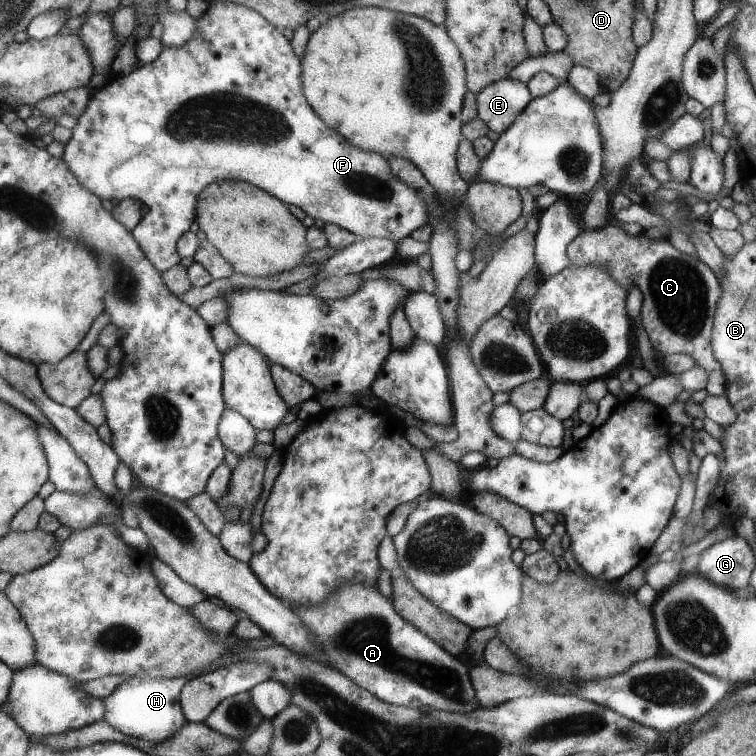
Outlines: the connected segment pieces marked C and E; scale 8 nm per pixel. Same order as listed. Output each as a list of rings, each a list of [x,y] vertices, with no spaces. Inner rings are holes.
[[[608,222],[595,230],[582,230],[566,246],[568,262],[575,266],[593,265],[600,267],[623,290],[628,290],[632,284],[640,290],[641,295],[641,326],[650,340],[652,350],[658,355],[681,353],[692,356],[695,365],[707,371],[707,395],[721,396],[726,392],[726,378],[722,373],[718,359],[714,357],[711,348],[711,334],[713,330],[715,310],[719,306],[722,288],[714,271],[706,263],[697,260],[696,256],[685,256],[677,250],[665,237],[650,239],[643,233],[628,235],[622,227],[613,226]]]
[[[501,79],[499,82],[492,82],[476,94],[476,116],[486,124],[488,130],[501,134],[515,122],[522,110],[530,104],[531,99],[530,89],[526,83]]]

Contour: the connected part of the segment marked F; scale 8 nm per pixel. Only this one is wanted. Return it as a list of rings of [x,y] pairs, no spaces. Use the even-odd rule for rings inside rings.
[[[215,1],[207,3],[206,11],[198,19],[194,19],[196,29],[190,41],[181,46],[161,47],[160,53],[153,61],[135,68],[127,75],[113,75],[107,82],[90,95],[87,106],[76,119],[75,126],[71,129],[71,136],[64,144],[63,159],[68,169],[76,176],[76,179],[92,193],[103,200],[123,200],[127,197],[137,199],[147,210],[141,220],[132,228],[133,237],[143,250],[151,264],[159,272],[177,265],[180,260],[176,252],[176,242],[179,236],[188,230],[191,222],[196,220],[197,198],[207,185],[213,185],[219,181],[241,181],[255,185],[257,188],[273,195],[287,206],[298,206],[306,215],[322,220],[325,224],[331,223],[352,232],[357,240],[366,237],[379,237],[398,241],[405,238],[410,232],[419,226],[427,224],[428,207],[418,194],[401,182],[390,169],[387,160],[380,154],[361,150],[347,142],[335,129],[328,127],[306,101],[302,91],[301,62],[296,57],[291,42],[285,39],[277,27],[257,11],[248,6]]]

